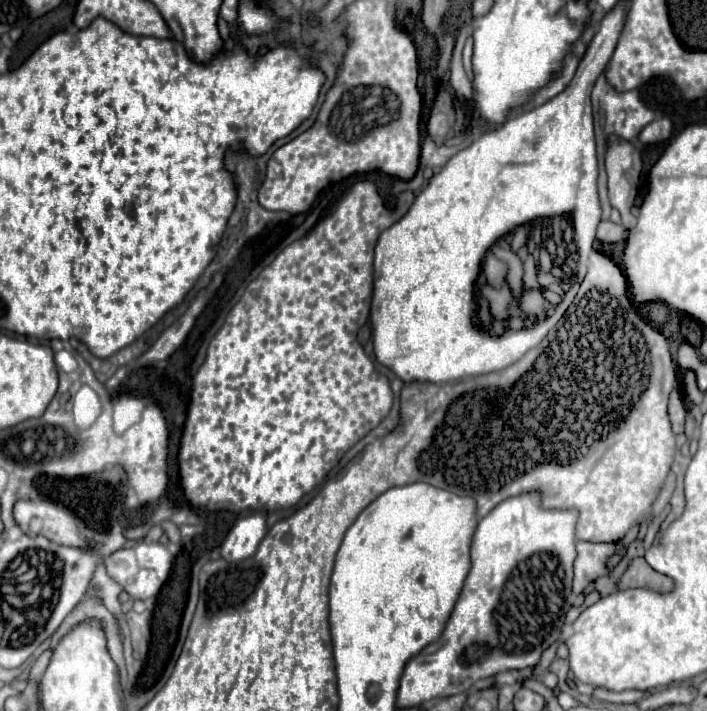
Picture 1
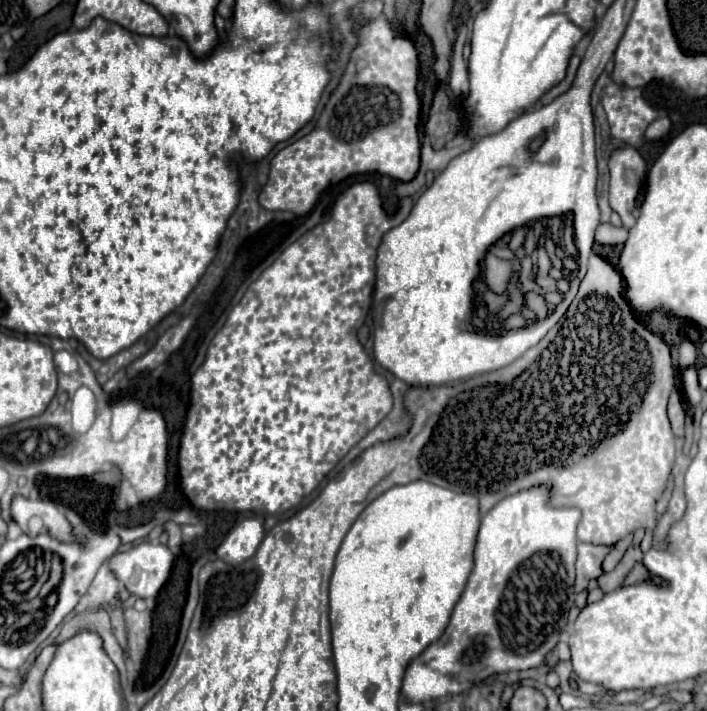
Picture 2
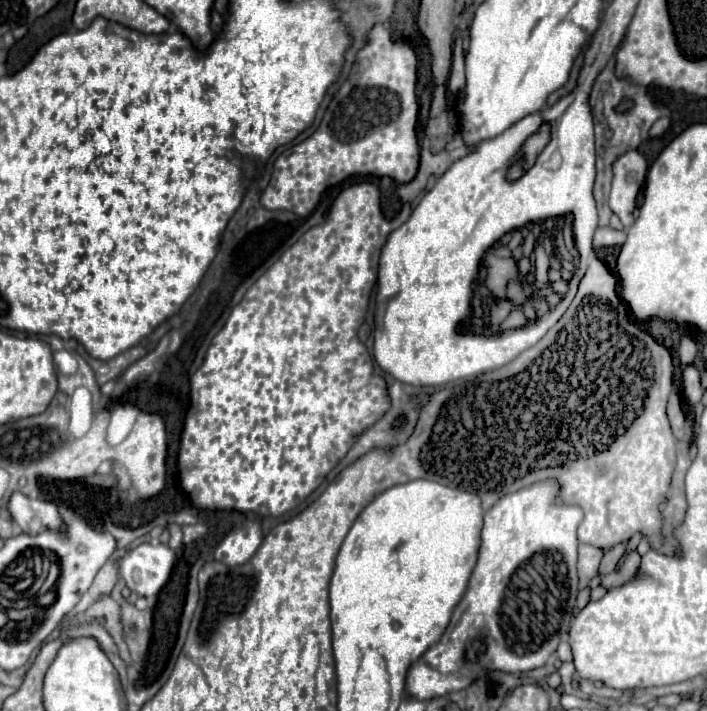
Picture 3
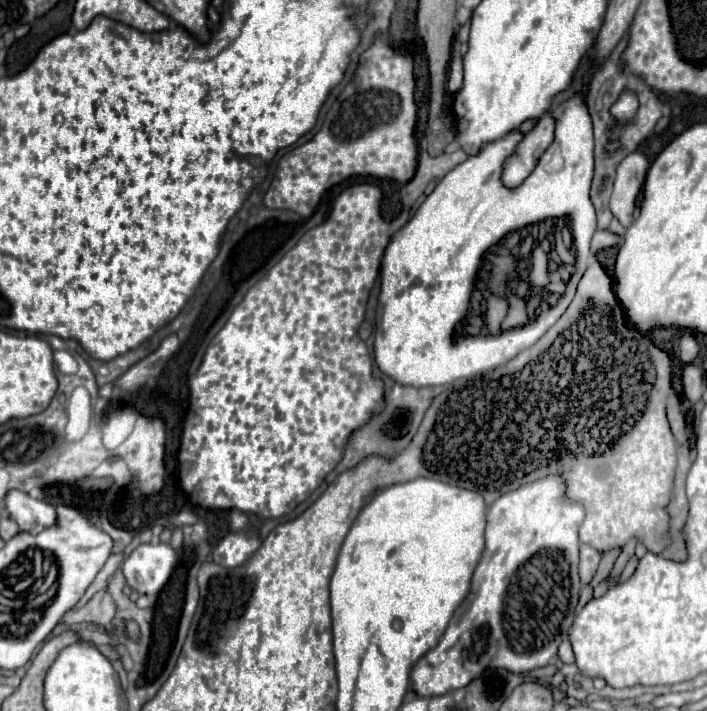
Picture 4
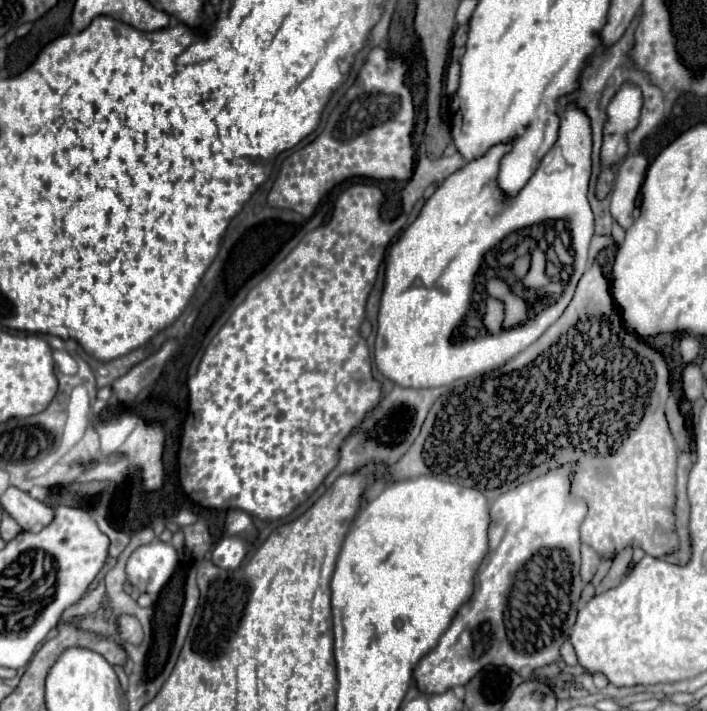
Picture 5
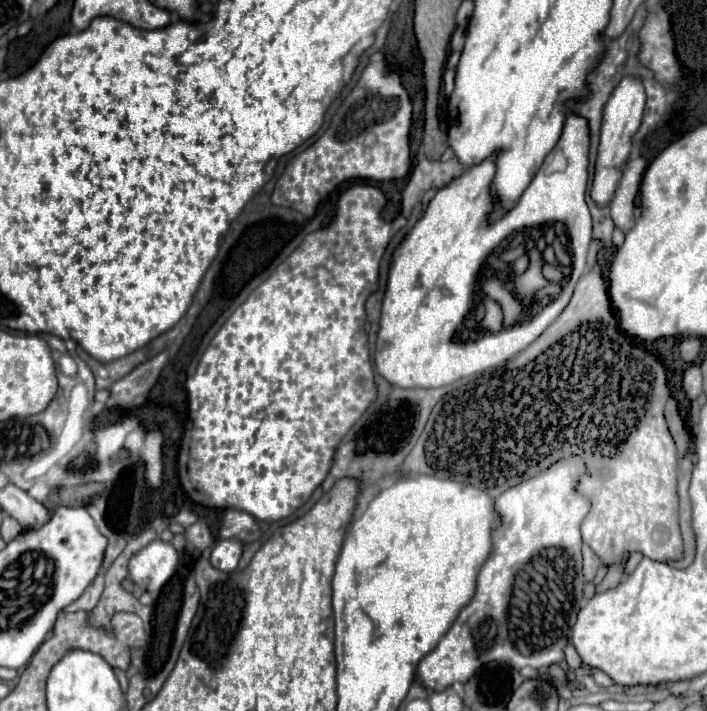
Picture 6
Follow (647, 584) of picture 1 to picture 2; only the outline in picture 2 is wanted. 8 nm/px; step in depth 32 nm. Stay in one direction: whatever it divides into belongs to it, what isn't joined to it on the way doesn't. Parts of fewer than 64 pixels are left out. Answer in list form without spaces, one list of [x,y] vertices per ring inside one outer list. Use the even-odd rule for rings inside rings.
[[[638,562],[638,564],[634,566],[634,570],[630,572],[630,576],[626,578],[624,584],[626,584],[626,586],[628,586],[628,584],[636,584],[636,582],[642,582],[642,580],[648,580],[648,578],[652,578],[652,576],[646,572],[646,568],[642,566],[642,562]]]

